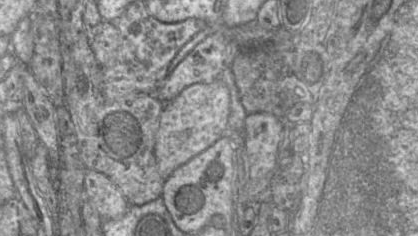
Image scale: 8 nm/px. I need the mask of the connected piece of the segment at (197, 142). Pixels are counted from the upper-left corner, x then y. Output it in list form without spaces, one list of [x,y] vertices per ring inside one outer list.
[[[220,79],[192,84],[167,102],[160,115],[155,137],[155,157],[161,176],[167,178],[175,169],[226,136],[229,115],[230,91]]]

